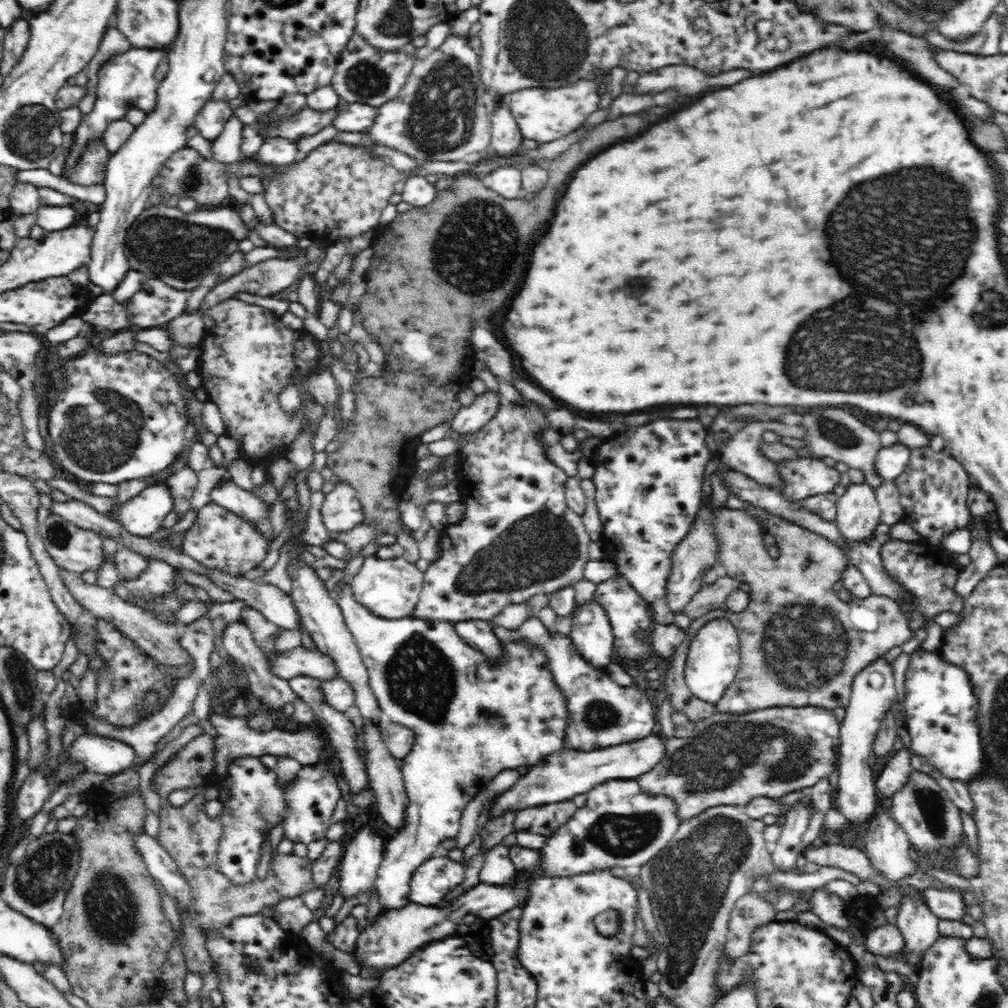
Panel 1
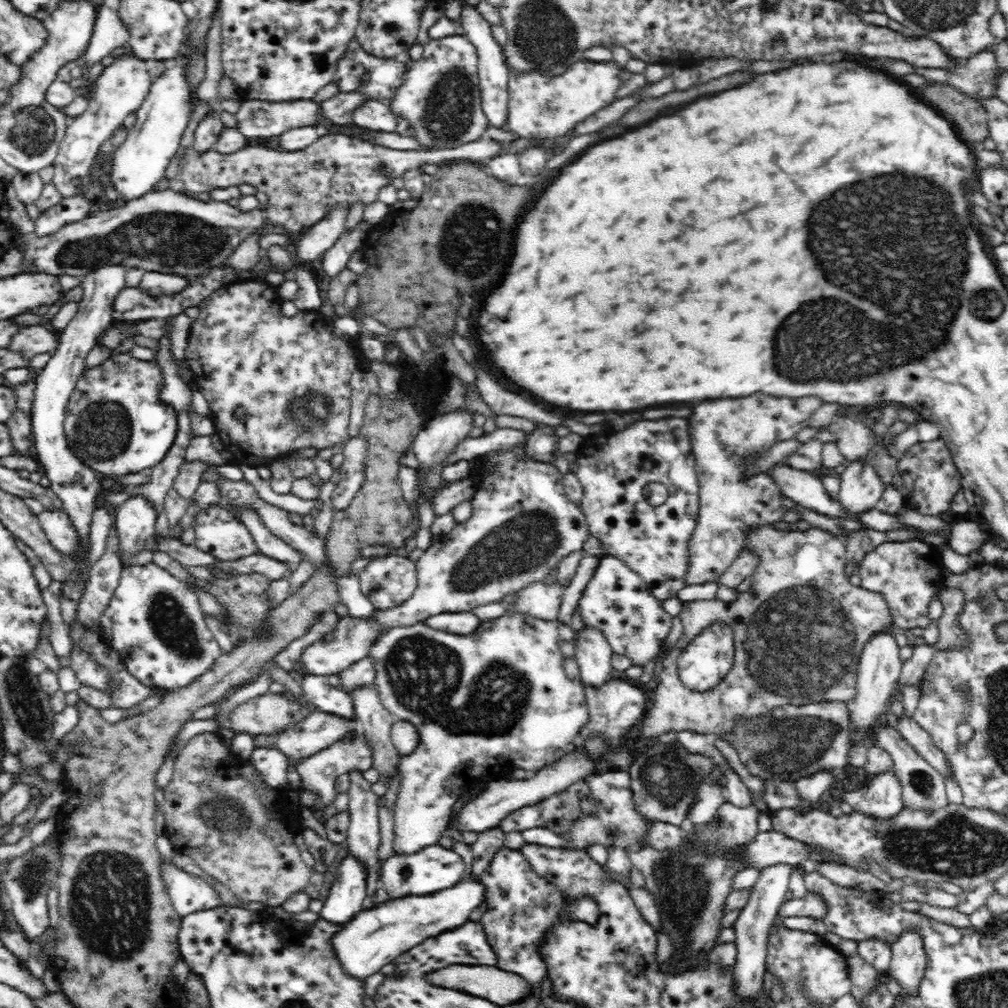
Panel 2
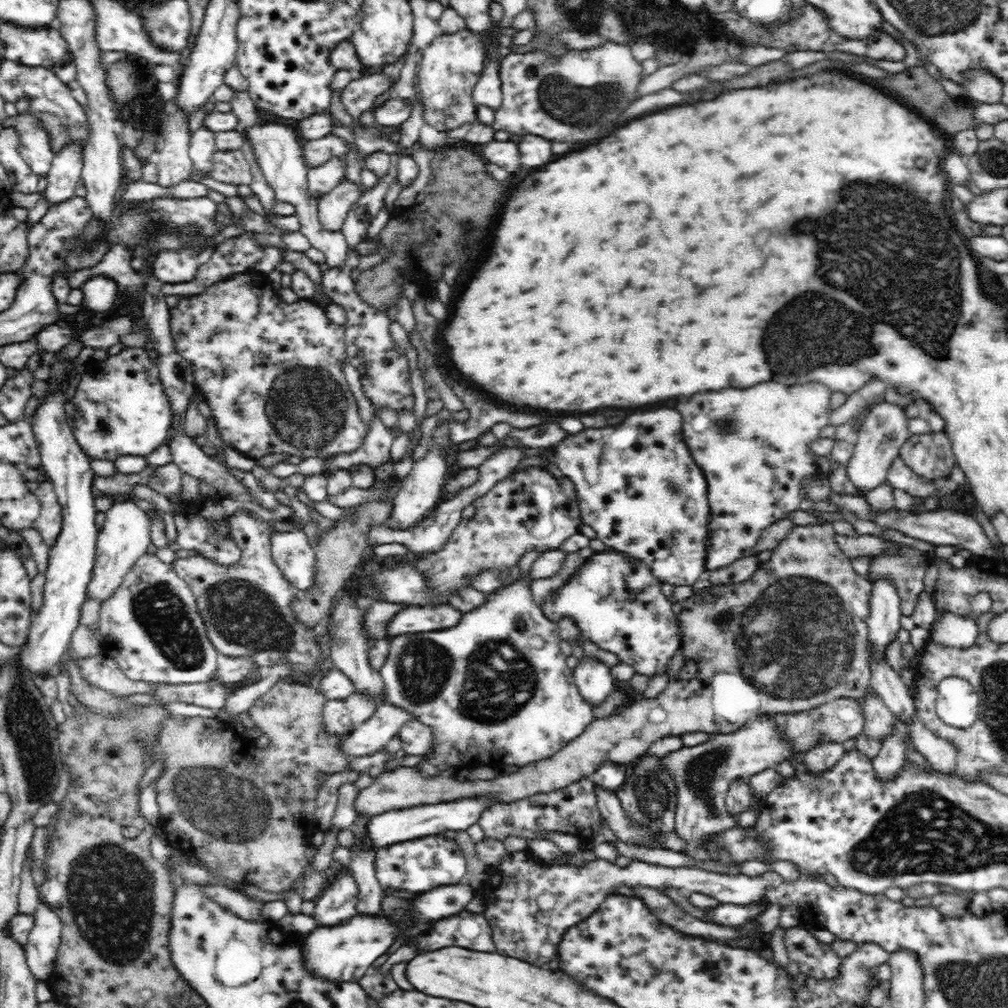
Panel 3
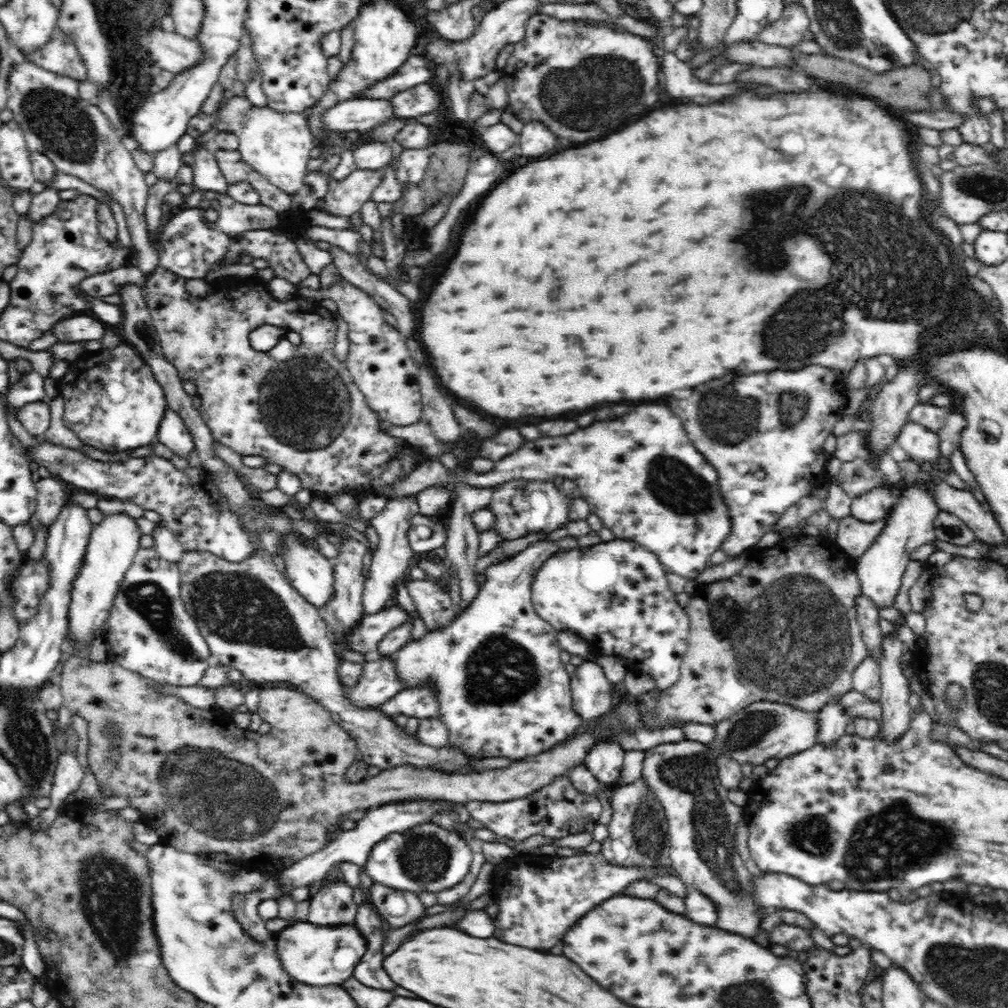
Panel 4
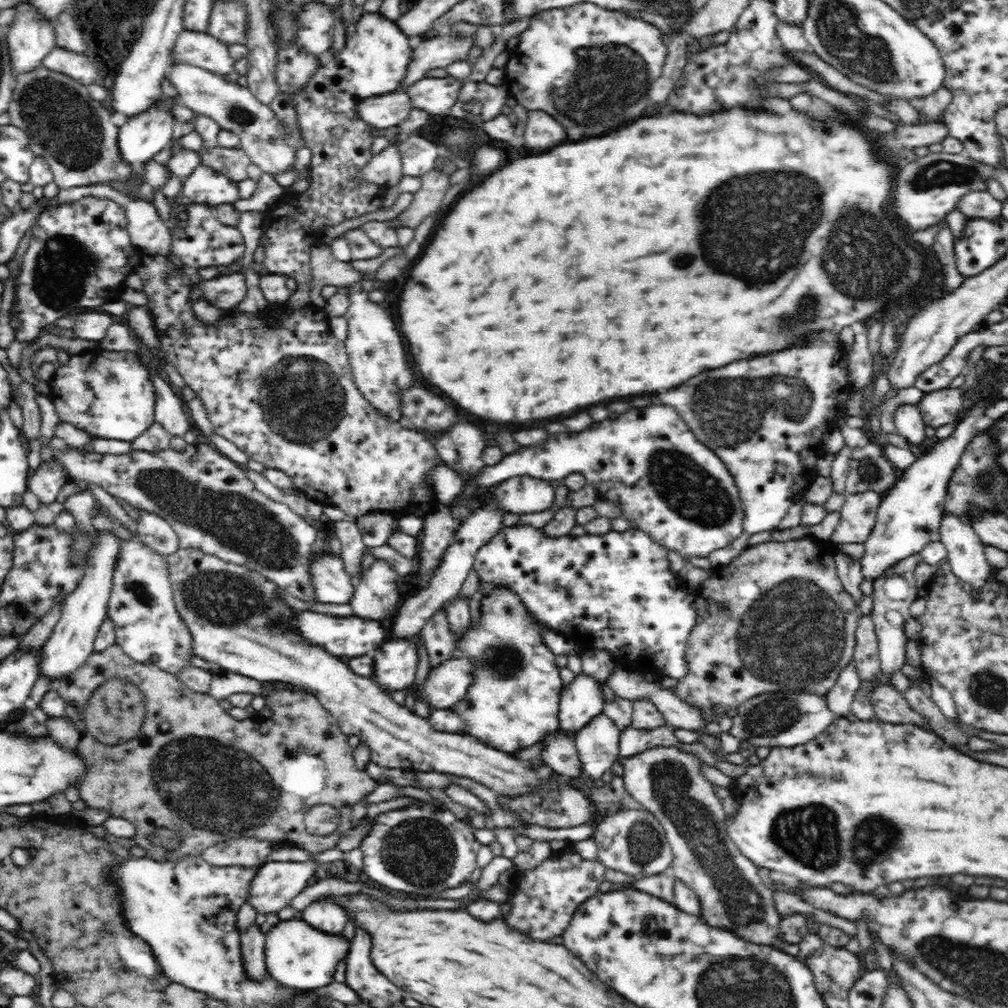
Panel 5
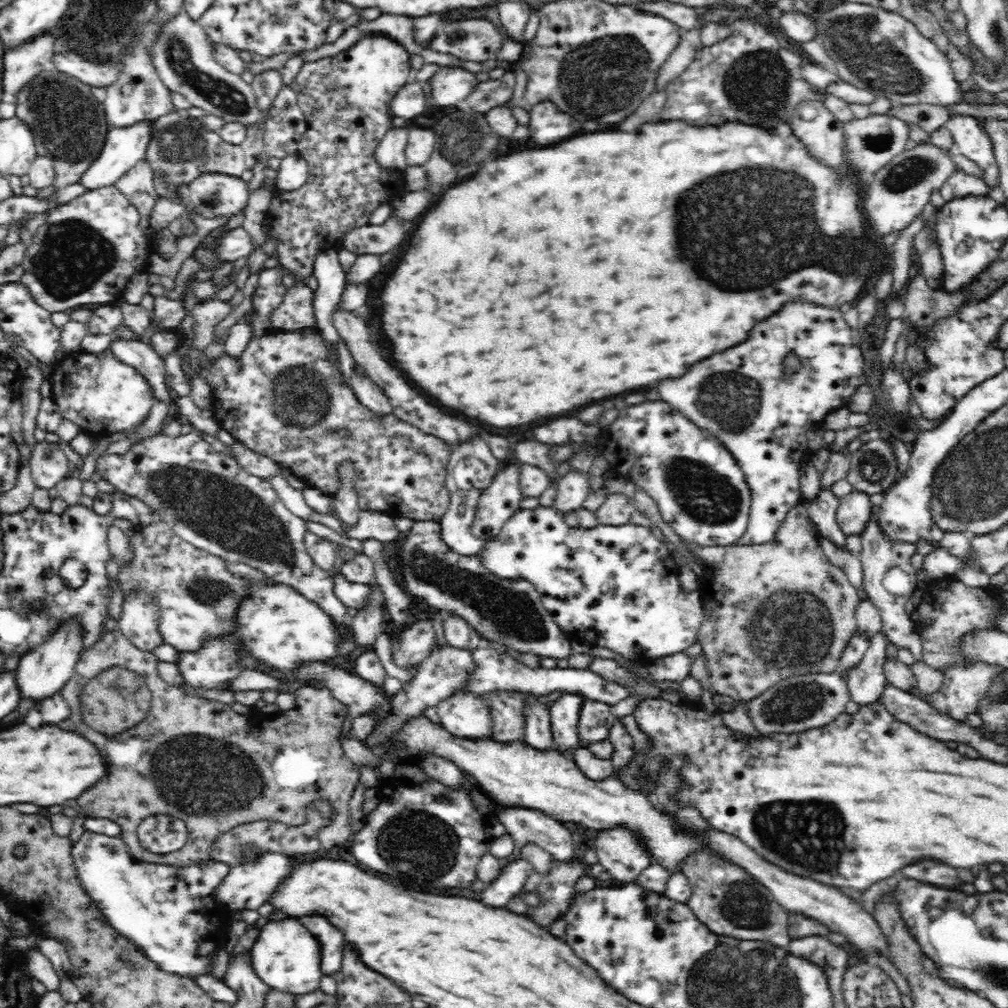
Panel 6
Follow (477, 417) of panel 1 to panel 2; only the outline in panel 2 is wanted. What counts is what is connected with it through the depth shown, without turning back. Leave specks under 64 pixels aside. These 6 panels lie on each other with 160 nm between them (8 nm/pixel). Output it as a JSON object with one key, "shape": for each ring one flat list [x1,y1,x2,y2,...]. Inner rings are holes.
{"shape":[[457,409,451,413,435,414,428,419,409,447,420,463,419,468,424,470,444,463,453,447,470,436,475,427,474,416,466,410]]}

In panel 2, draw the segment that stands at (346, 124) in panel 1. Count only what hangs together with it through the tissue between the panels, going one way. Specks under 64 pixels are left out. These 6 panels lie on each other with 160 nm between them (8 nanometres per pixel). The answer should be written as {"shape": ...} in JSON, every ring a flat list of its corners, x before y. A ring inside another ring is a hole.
{"shape":[[367,99,352,112,351,123,366,130,394,132,397,125,396,117,388,102]]}

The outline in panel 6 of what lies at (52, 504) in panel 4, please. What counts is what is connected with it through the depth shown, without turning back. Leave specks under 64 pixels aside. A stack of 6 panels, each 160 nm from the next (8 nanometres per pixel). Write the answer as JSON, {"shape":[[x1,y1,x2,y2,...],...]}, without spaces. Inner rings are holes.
{"shape":[[38,442,30,458,32,478,38,488,50,490,66,476,73,474,73,460,63,445,54,442]]}

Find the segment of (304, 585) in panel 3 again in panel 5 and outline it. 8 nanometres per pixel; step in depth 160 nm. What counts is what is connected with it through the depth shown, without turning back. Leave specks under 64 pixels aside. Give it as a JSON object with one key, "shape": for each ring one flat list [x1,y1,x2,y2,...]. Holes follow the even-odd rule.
{"shape":[[323,553,314,555,310,560,312,560,312,583,316,589,317,602,348,603,354,594,356,583,352,583,348,573,344,571,342,559,338,555]]}

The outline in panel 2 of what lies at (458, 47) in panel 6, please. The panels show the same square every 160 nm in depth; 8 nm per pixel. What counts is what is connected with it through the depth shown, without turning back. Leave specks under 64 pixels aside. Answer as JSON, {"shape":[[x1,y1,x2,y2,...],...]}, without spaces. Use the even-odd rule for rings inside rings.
{"shape":[[358,92,338,93,336,96,320,103,320,121,325,120,329,126,350,124,352,112,368,98]]}

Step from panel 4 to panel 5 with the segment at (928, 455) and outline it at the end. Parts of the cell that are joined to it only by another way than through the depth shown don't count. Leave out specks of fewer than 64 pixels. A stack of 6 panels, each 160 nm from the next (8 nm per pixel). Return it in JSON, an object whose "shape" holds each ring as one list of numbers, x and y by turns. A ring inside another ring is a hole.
{"shape":[[902,405,897,408,893,417,895,432,906,438,909,445,924,447,926,437,926,425,922,413,914,405]]}

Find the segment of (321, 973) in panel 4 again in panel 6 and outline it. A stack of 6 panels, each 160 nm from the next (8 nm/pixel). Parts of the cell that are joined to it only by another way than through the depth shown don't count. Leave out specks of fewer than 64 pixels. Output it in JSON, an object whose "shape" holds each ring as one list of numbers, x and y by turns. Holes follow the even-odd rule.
{"shape":[[269,920,261,927,252,948,247,952,253,973,263,983,275,991,290,994,308,994,318,988,322,978,320,960,318,960,318,942,310,932,296,920]]}

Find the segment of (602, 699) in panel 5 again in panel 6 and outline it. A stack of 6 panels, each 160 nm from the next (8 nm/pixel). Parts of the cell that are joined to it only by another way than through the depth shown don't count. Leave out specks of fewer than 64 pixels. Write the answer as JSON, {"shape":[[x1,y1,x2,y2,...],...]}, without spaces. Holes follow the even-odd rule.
{"shape":[[564,693,550,705,550,733,552,744,561,753,576,748,578,737,578,718,584,698]]}

